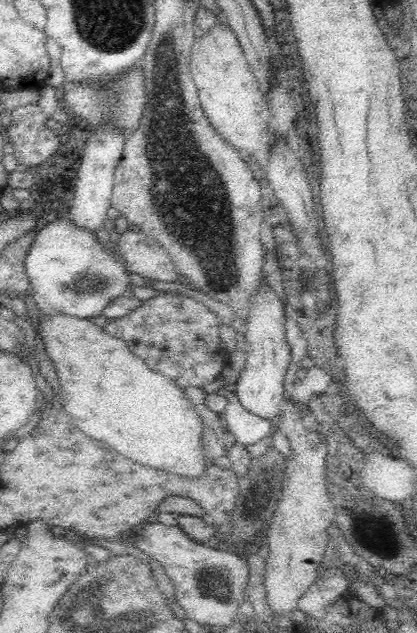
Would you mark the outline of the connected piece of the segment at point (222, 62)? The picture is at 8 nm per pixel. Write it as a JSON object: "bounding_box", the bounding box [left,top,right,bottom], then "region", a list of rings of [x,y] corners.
{"bounding_box":[190,25,265,156],"region":[[[215,25],[193,42],[190,72],[198,98],[212,128],[244,156],[254,155],[262,144],[265,129],[265,103],[256,75],[237,41],[231,27]]]}

